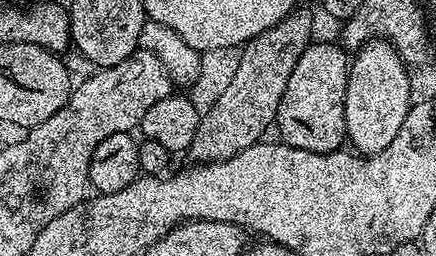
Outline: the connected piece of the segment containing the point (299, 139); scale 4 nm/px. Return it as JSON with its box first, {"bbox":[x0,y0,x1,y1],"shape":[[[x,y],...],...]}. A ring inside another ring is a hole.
{"bbox":[275,42,350,152],"shape":[[[313,42],[303,50],[287,90],[283,90],[283,102],[275,121],[276,131],[281,131],[280,139],[299,150],[312,152],[335,152],[346,143],[345,99],[347,98],[347,78],[350,57],[340,43],[318,44]]]}

